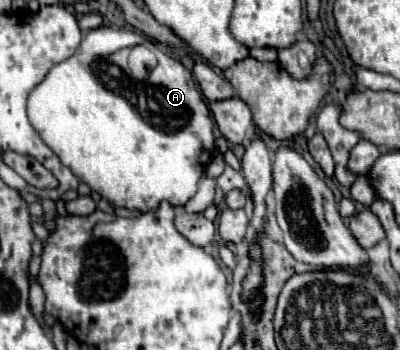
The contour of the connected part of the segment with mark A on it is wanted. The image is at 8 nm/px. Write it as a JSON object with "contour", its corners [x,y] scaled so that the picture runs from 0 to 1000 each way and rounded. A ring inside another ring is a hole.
{"contour":[[[228,83],[208,106],[188,157],[138,186],[78,260],[68,329],[108,409],[193,500],[198,517],[213,517],[278,586],[353,609],[388,603],[403,574],[423,574],[433,591],[458,591],[488,557],[503,500],[518,483],[518,460],[538,426],[533,340],[498,254],[488,249],[483,214],[448,174],[428,169],[373,111],[328,83]],[[338,129],[373,134],[398,169],[398,186],[378,197],[373,226],[358,231],[358,277],[353,237],[318,191],[323,146]]]}

